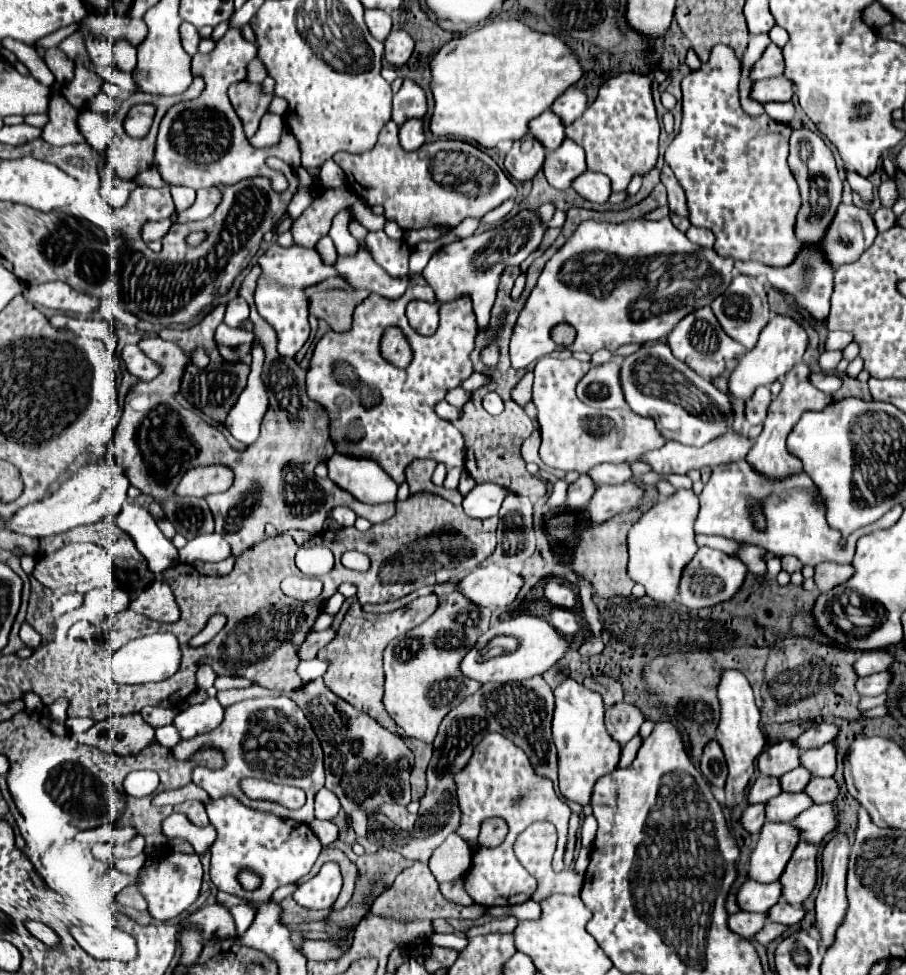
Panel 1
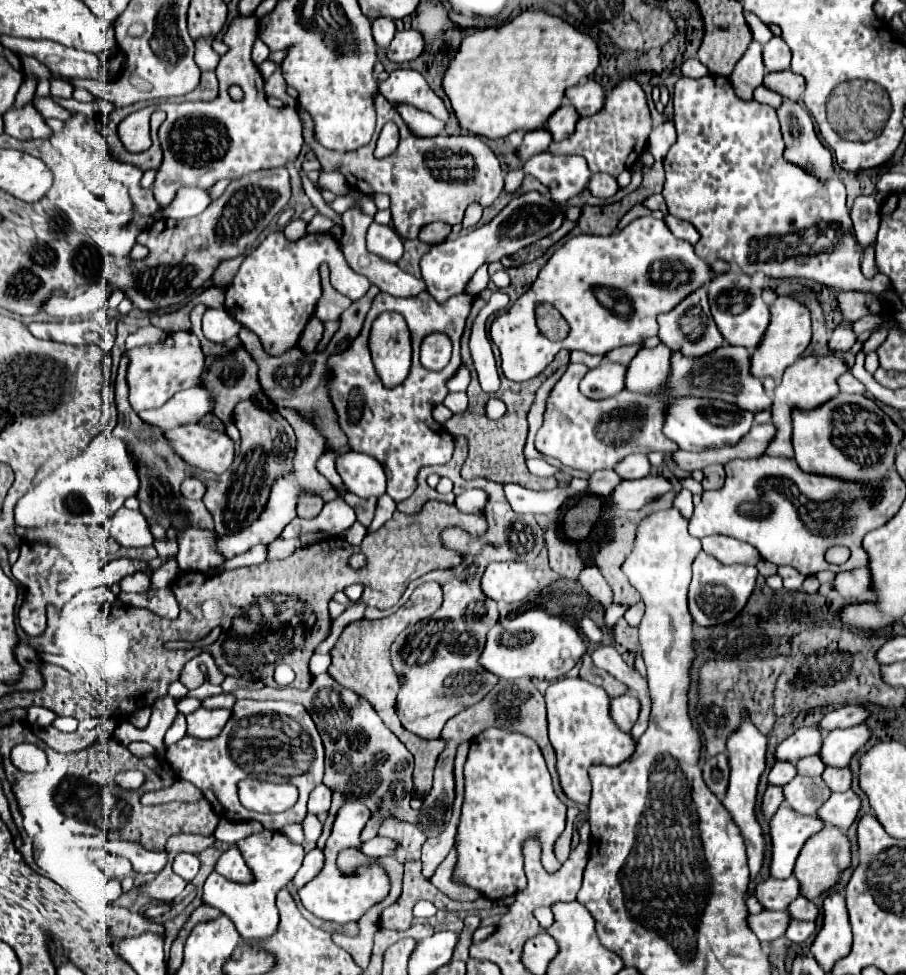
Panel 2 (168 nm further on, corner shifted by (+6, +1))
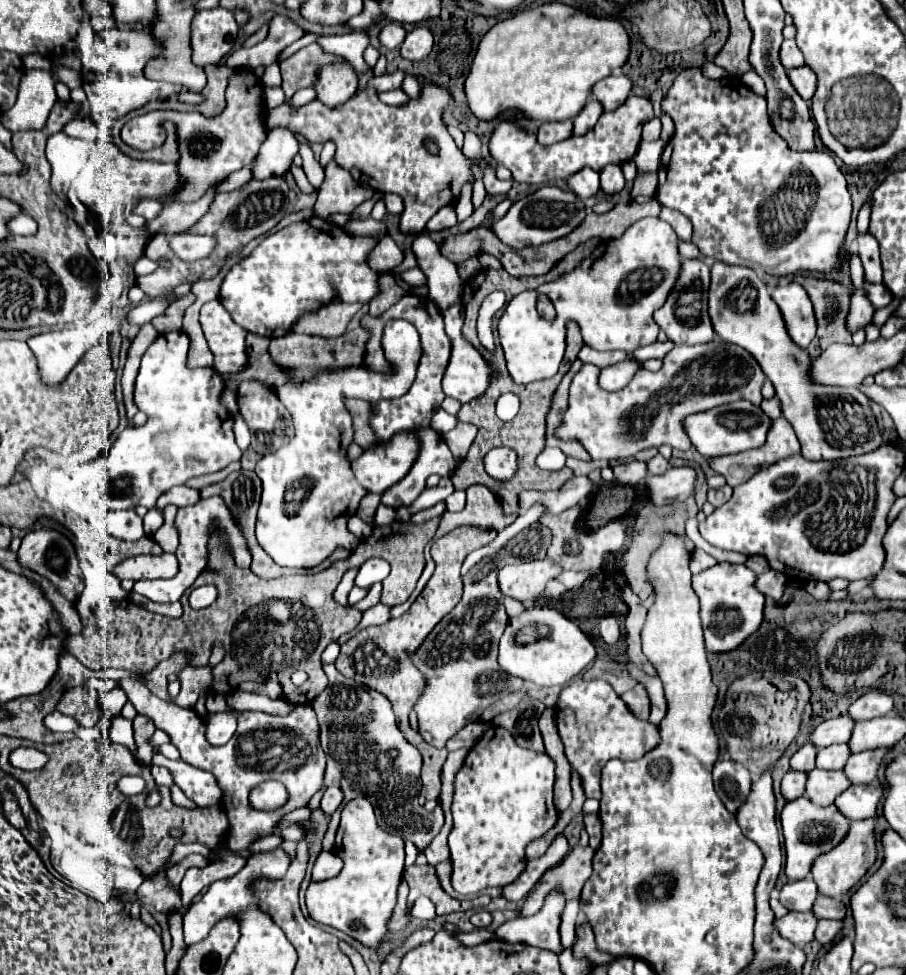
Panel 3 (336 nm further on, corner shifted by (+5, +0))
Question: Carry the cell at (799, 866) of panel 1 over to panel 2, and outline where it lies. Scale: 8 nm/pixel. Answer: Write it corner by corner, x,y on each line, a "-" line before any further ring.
825,826
821,834
815,834
805,842
797,864
795,864
795,878
801,882
801,894
809,900
817,900
823,892
833,888
841,876
851,866
851,842
845,832
841,832
837,826

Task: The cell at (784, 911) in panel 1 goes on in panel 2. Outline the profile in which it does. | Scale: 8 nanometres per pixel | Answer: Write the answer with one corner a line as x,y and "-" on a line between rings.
799,896
793,902
793,906
789,906
787,912
793,914
793,918
797,918
797,920
817,920
817,916
819,916
817,904
811,902
811,900
807,900
805,896

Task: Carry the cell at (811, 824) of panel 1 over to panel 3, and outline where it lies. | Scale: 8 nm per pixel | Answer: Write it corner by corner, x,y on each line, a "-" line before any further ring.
876,779
874,783
868,783
868,785
852,785
852,787
848,787
846,791
842,791
842,795
838,795
834,805
850,821
854,821
854,819
870,819
876,813
876,805
878,805
880,797
882,797
882,785

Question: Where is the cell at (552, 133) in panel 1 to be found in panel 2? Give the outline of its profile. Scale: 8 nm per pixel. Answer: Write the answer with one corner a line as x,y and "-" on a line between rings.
565,102
561,106
561,110
557,110
557,114
553,114
553,118
549,118
547,130
551,130
553,140
565,140
575,132
577,120
579,120
577,110
569,102

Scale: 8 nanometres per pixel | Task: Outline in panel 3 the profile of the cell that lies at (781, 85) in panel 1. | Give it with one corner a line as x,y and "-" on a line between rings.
806,65
798,67
798,69
790,69
788,75
790,75
790,83
794,83
794,89
798,91
798,95
804,101
810,101
814,95
814,89
816,89
816,75

